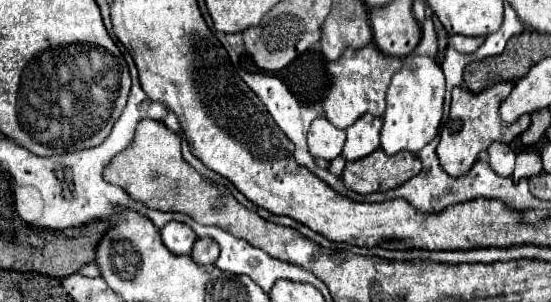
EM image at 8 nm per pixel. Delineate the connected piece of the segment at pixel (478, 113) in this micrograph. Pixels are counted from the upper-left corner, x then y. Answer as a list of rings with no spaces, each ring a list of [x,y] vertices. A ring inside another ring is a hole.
[[[515,81],[495,83],[493,87],[487,87],[481,93],[473,93],[463,87],[453,89],[451,113],[441,129],[441,141],[437,145],[439,163],[451,177],[467,173],[473,167],[473,163],[477,161],[479,153],[485,151],[493,141],[511,143],[517,135],[521,135],[529,127],[529,123],[531,123],[529,115],[523,115],[523,119],[517,119],[515,123],[503,123],[503,119],[499,119],[499,105],[511,93],[513,87],[515,87]]]

